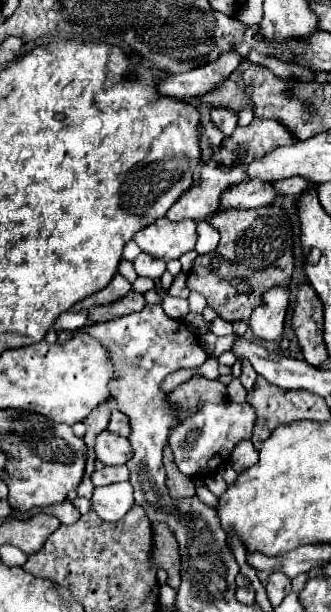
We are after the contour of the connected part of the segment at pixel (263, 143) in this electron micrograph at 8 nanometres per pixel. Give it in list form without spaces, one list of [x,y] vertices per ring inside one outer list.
[[[253,119],[247,127],[237,127],[231,137],[227,137],[225,147],[213,149],[215,159],[223,159],[223,163],[231,163],[239,159],[239,155],[259,157],[265,151],[271,151],[279,145],[295,143],[295,137],[277,121],[271,119]]]

